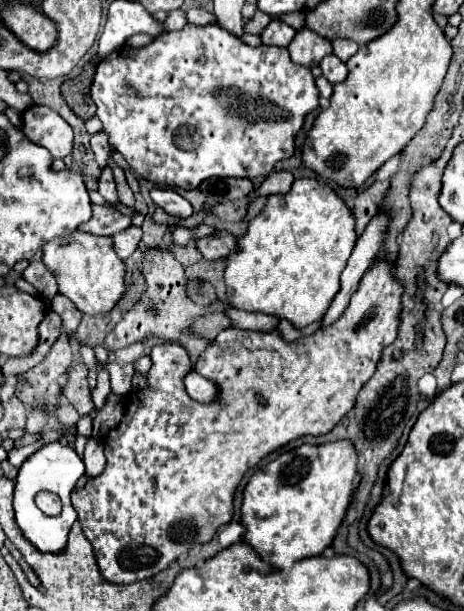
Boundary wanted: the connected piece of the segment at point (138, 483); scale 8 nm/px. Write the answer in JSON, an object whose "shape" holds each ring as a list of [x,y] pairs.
{"shape":[[[376,259],[340,319],[330,327],[318,329],[314,335],[284,341],[278,329],[266,333],[246,329],[222,331],[196,361],[196,371],[218,387],[218,399],[210,405],[190,399],[184,389],[182,379],[192,371],[186,349],[176,343],[156,345],[150,355],[154,365],[148,371],[148,389],[128,397],[132,401],[128,401],[122,423],[102,441],[106,469],[82,489],[72,491],[72,507],[78,513],[84,535],[94,547],[100,573],[116,585],[162,573],[170,563],[188,555],[194,545],[210,543],[216,531],[232,521],[234,491],[248,469],[296,437],[332,431],[354,407],[356,395],[372,377],[382,349],[396,341],[402,293],[404,285],[396,277],[396,263]]]}

